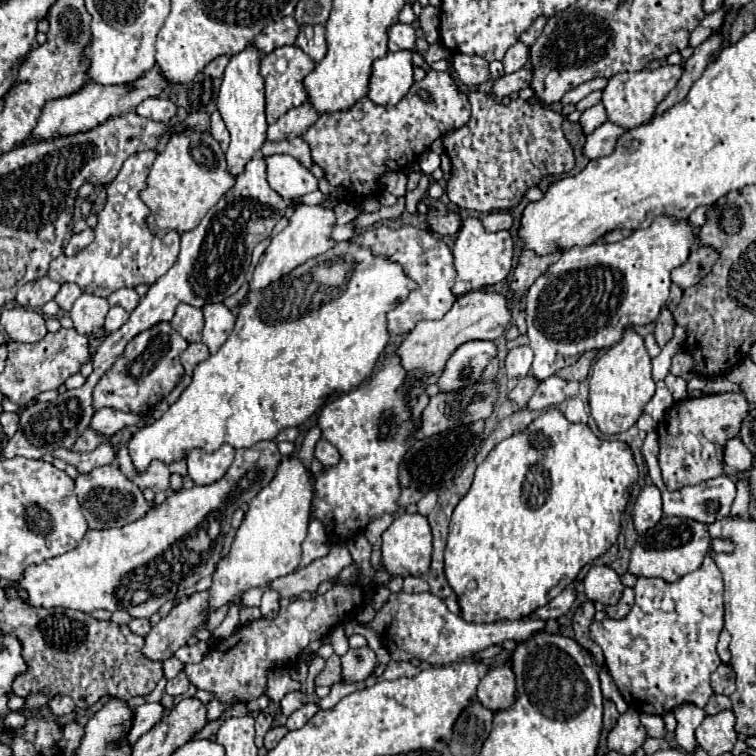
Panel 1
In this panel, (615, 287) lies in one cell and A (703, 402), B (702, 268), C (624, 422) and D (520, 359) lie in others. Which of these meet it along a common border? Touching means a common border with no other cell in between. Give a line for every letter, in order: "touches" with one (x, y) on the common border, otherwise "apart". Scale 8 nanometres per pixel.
A: apart
B: touches (680, 264)
C: touches (621, 336)
D: touches (532, 358)

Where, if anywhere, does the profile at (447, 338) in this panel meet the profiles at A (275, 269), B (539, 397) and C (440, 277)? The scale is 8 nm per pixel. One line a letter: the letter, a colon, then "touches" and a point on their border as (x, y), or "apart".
A: apart
B: apart
C: touches (432, 319)

